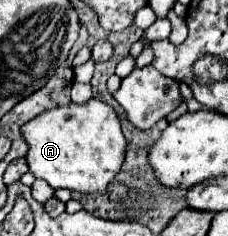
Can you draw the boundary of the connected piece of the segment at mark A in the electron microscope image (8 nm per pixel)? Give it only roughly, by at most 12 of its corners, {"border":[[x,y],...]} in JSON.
{"border":[[102,100],[24,124],[26,162],[54,190],[106,192],[126,138]]}

